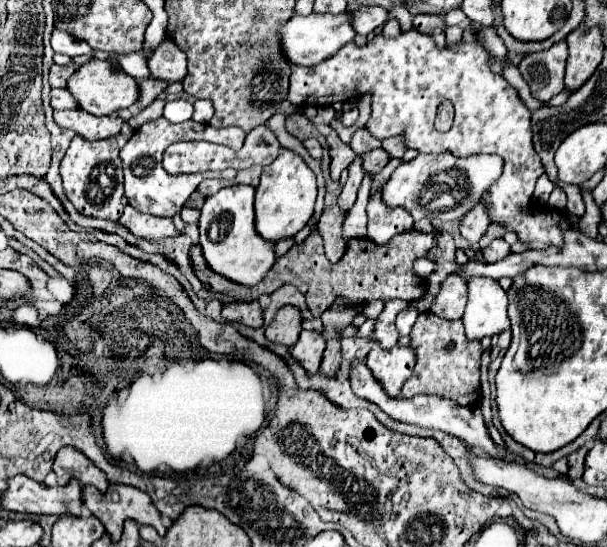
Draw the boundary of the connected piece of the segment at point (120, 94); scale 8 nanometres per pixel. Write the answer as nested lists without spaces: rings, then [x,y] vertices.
[[[92,59],[86,65],[78,67],[78,71],[68,81],[70,93],[80,103],[80,109],[92,113],[92,115],[110,115],[118,109],[130,107],[140,97],[140,87],[134,77],[124,73],[118,65],[114,65],[110,59]]]

